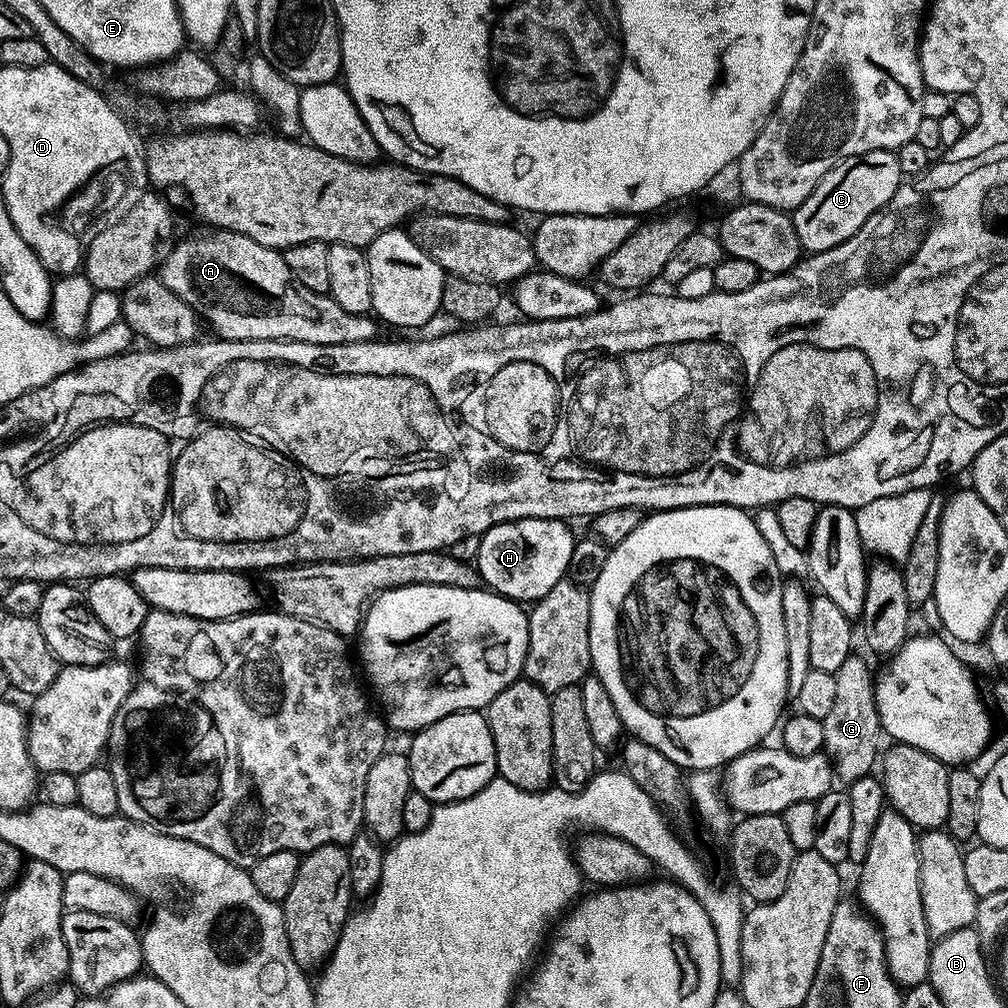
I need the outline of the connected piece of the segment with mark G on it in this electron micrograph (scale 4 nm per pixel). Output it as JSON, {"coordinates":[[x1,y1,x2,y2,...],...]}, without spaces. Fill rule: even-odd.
{"coordinates":[[853,654,842,662,842,666,838,666,834,682,838,687,830,714,826,714,824,719,824,752,832,761,835,779,844,780,845,785,850,785,858,778,869,775,875,764,877,767,878,753,881,751,882,729,876,705,874,672,868,669,867,662,859,654]]}

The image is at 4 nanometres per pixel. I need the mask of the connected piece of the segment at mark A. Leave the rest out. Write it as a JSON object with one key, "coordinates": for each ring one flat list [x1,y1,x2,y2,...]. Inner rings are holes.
{"coordinates":[[204,230,201,236,188,236,185,240,180,240,168,252,168,257,161,259,158,264,158,278,166,286,166,290,174,290,174,294,178,294,178,298,182,298,182,302,186,302,186,306,190,306,200,317,205,325,208,324,213,328,215,335,221,340,293,340,294,342,306,342,307,344,361,344,362,342,370,342,377,339,376,332,377,321,371,315,363,316,362,314,350,314,346,310,342,310,342,306,338,306,338,302,334,302,334,298,322,292,315,292,306,286,302,286,302,282,298,282,292,276,290,266,286,266,283,251,275,248,267,248,258,242,254,242,254,238,246,238,237,232,225,232,223,230]]}

